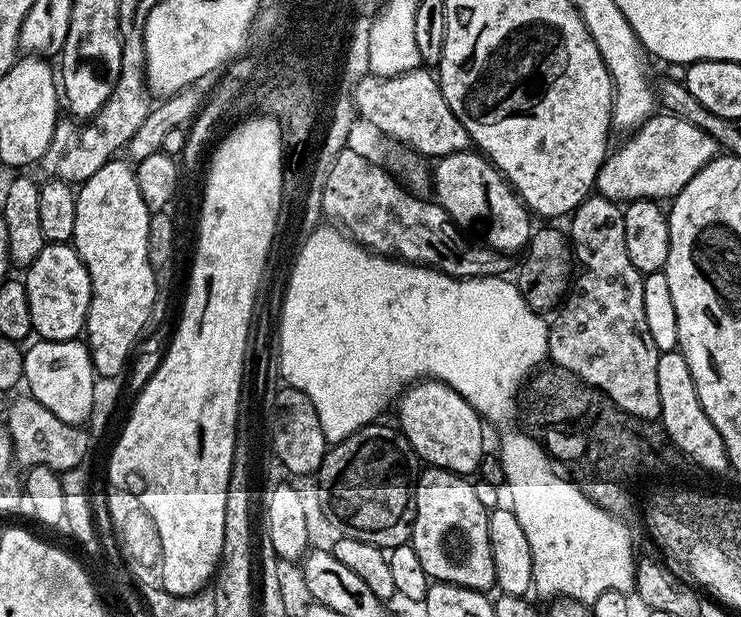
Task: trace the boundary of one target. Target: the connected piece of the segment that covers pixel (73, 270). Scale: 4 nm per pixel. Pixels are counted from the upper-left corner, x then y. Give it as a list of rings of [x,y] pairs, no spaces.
[[[45,243],[42,254],[38,254],[38,258],[34,258],[34,262],[28,265],[23,281],[26,294],[30,298],[32,331],[39,339],[75,340],[85,331],[90,310],[90,298],[92,297],[92,283],[82,258],[76,253],[71,243]]]

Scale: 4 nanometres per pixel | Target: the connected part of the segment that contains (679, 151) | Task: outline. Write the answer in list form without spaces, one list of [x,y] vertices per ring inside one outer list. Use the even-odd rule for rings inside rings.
[[[653,114],[625,140],[628,141],[617,152],[615,149],[605,159],[596,178],[599,195],[617,202],[664,202],[664,199],[674,198],[688,185],[690,178],[698,174],[698,170],[718,155],[717,142],[710,138],[710,134],[694,126],[694,122],[686,122],[671,114]]]

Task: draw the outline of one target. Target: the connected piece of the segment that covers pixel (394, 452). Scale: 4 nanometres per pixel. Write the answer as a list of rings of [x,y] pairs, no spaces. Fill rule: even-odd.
[[[384,423],[368,424],[345,440],[331,445],[324,455],[320,471],[314,477],[314,483],[320,508],[340,536],[349,536],[358,542],[370,542],[379,548],[391,550],[411,541],[412,523],[416,517],[416,478],[422,464],[399,427],[392,425],[391,428]]]

